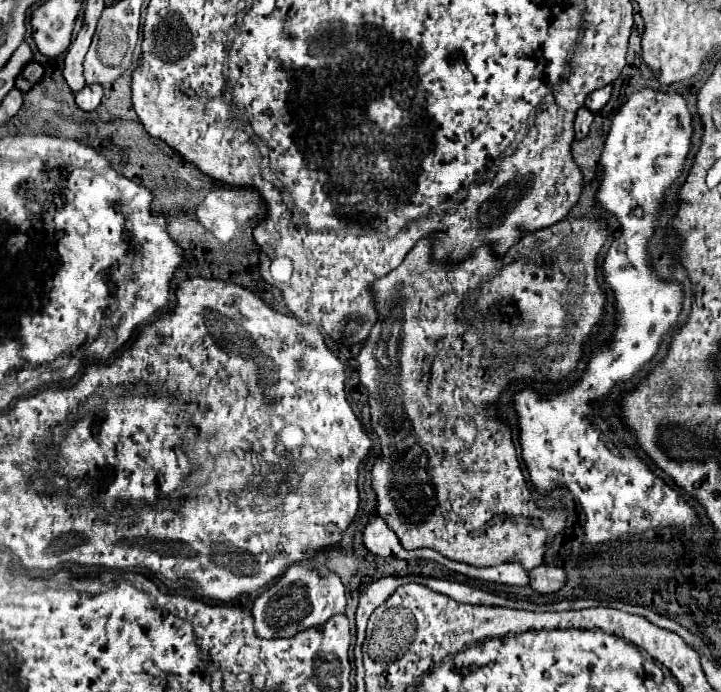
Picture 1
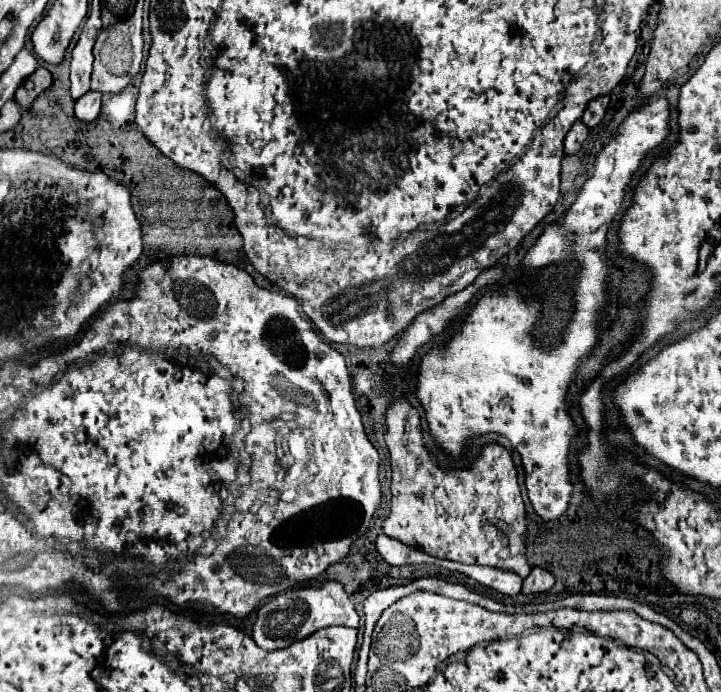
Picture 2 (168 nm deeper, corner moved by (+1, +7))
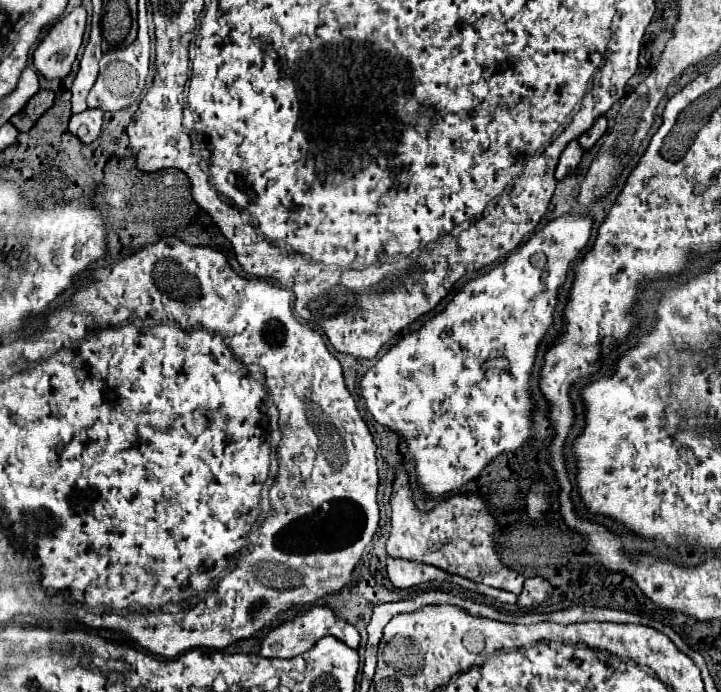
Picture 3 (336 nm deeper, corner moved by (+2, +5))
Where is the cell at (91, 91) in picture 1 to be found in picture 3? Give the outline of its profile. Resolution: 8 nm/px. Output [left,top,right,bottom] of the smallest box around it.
[70,108,104,144]

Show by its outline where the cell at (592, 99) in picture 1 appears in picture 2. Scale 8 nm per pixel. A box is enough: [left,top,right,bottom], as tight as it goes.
[581,96,609,128]

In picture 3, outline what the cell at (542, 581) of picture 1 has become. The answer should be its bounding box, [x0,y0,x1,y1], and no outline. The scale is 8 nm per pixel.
[518,578,552,606]

